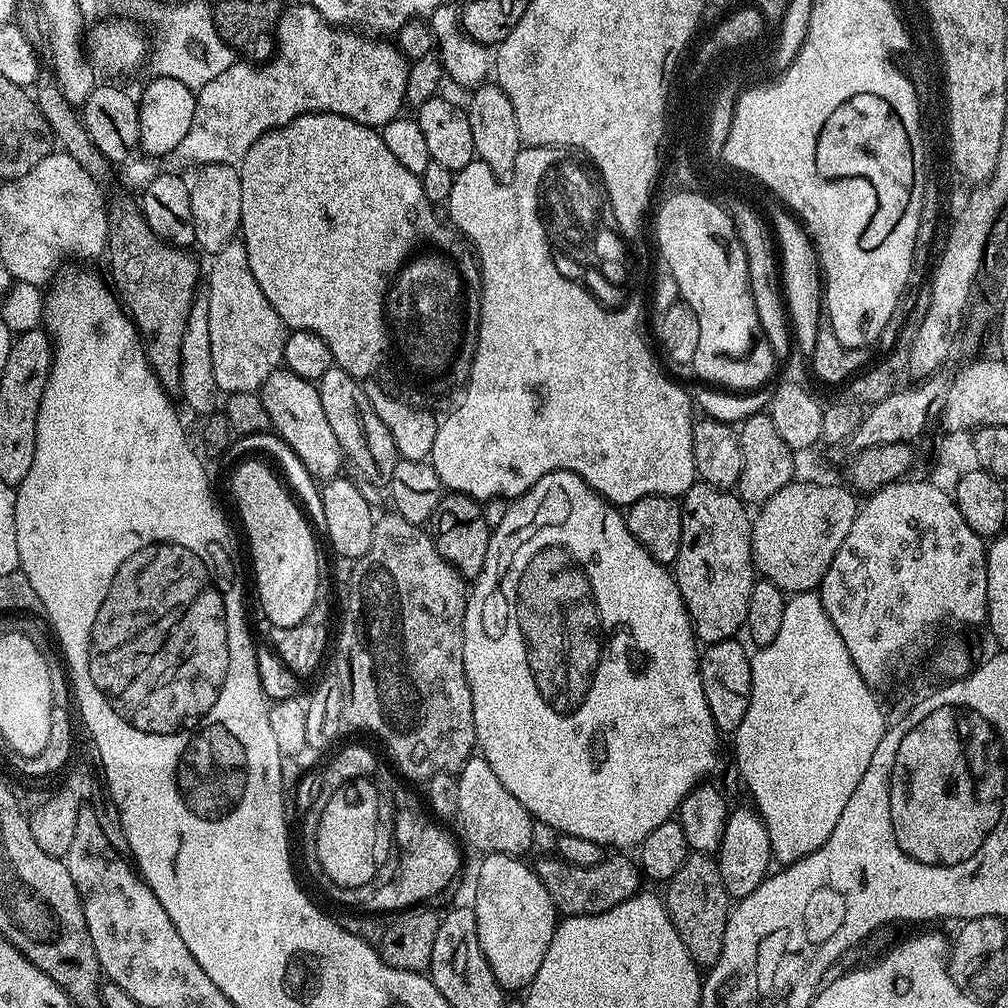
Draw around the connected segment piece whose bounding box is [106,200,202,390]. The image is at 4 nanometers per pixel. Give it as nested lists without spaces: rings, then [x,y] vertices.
[[[124,200],[108,213],[108,247],[106,261],[112,271],[111,287],[124,311],[136,323],[148,365],[163,388],[179,389],[182,378],[182,334],[192,302],[198,295],[196,283],[201,283],[202,268],[186,248],[167,244],[150,230],[143,212],[135,203]]]

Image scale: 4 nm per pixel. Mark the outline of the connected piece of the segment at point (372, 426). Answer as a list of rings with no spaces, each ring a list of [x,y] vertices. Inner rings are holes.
[[[333,366],[326,370],[326,374],[322,374],[316,389],[322,398],[326,422],[330,422],[330,430],[334,430],[334,438],[338,438],[338,446],[344,451],[347,463],[353,464],[370,483],[387,485],[398,459],[394,438],[390,438],[386,422],[382,422],[374,406],[370,406],[370,398],[366,398],[364,393],[364,384],[346,374],[346,370]]]

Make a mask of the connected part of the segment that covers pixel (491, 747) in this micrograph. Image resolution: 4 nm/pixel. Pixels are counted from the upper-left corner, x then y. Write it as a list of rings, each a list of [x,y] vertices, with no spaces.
[[[551,472],[542,478],[538,478],[538,482],[534,482],[534,486],[526,495],[515,497],[509,504],[512,505],[505,510],[504,517],[497,524],[495,521],[492,528],[492,539],[498,543],[486,554],[484,570],[480,573],[475,583],[473,583],[477,584],[471,585],[468,593],[466,614],[464,615],[462,656],[466,678],[468,679],[468,685],[472,691],[472,701],[474,702],[474,730],[476,731],[479,755],[483,756],[486,762],[490,762],[494,774],[498,774],[498,782],[502,782],[502,786],[506,786],[506,790],[510,790],[510,794],[514,794],[514,798],[518,798],[518,802],[522,802],[522,806],[536,820],[541,820],[550,826],[554,826],[557,832],[561,834],[578,834],[578,838],[590,838],[590,842],[598,842],[605,846],[613,844],[616,847],[613,849],[616,850],[628,850],[624,848],[635,849],[644,841],[646,834],[650,834],[650,830],[658,830],[658,826],[662,826],[662,822],[673,819],[677,815],[680,803],[684,801],[686,794],[691,792],[697,784],[701,783],[707,777],[704,775],[716,764],[716,736],[718,737],[718,729],[714,718],[710,714],[710,706],[706,702],[706,694],[702,690],[698,641],[692,630],[692,620],[688,616],[684,599],[680,596],[675,575],[665,565],[659,564],[636,541],[634,534],[630,534],[625,513],[617,505],[609,504],[604,497],[597,494],[580,476],[575,476],[573,472]]]

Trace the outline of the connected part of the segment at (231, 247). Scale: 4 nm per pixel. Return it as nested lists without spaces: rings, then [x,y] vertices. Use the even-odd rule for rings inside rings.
[[[233,238],[220,252],[211,257],[212,269],[207,269],[208,309],[210,310],[210,354],[214,354],[214,382],[221,393],[256,392],[270,378],[270,374],[281,367],[284,358],[284,323],[274,314],[274,306],[266,302],[262,286],[250,271],[250,258],[246,258],[246,246],[243,239]]]

